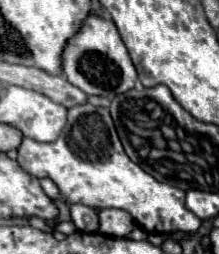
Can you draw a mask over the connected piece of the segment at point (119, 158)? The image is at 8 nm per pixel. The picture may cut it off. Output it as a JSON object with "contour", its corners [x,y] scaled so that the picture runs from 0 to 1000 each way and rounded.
{"contour":[[[411,406],[320,421],[311,484],[274,539],[237,563],[110,547],[73,634],[119,681],[174,705],[228,697],[301,791],[374,799],[429,823],[521,815],[584,831],[630,894],[676,917],[886,917],[922,886],[922,870],[849,823],[849,760],[831,744],[712,713],[694,689],[658,681],[621,642],[594,634],[557,587],[511,461],[475,421],[429,421]]]}

